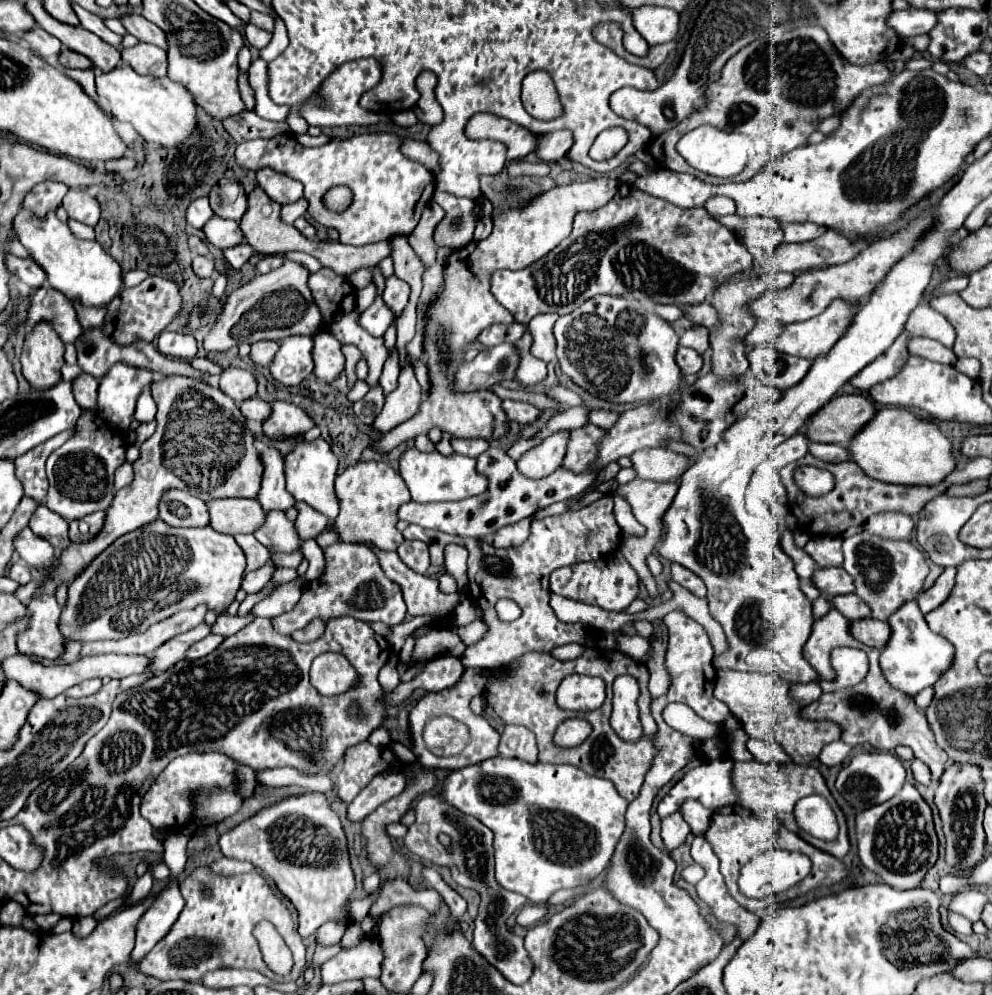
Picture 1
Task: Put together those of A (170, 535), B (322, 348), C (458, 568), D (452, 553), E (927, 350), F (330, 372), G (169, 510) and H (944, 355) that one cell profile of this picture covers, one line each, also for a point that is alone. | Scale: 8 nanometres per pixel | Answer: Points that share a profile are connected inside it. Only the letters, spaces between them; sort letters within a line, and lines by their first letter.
A
B F
C D
E H
G

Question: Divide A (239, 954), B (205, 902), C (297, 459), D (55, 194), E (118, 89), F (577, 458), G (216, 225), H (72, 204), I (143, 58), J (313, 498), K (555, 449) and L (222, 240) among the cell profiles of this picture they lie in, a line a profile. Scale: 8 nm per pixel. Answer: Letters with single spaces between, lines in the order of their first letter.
A B
C J
D
E
F
G L
H
I
K

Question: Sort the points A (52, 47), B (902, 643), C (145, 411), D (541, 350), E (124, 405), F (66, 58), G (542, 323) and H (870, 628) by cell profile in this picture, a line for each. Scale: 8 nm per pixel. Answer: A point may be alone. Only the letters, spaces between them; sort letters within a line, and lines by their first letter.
A
B
C
D G
E
F
H

